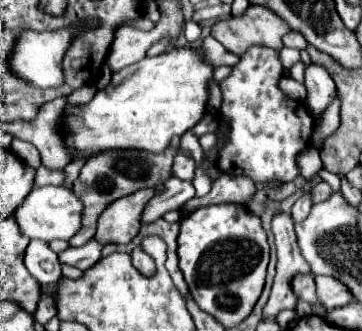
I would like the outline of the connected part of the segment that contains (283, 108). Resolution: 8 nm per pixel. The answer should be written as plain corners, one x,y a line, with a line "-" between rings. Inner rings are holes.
252,46
240,56
240,62
232,66
230,76
220,82
220,118
226,124
226,132
222,132
222,136
228,136
218,154
220,172
228,168
240,170
254,182
290,182
298,176
294,158
310,144
314,120
300,102
290,100
278,88
282,74
280,50

